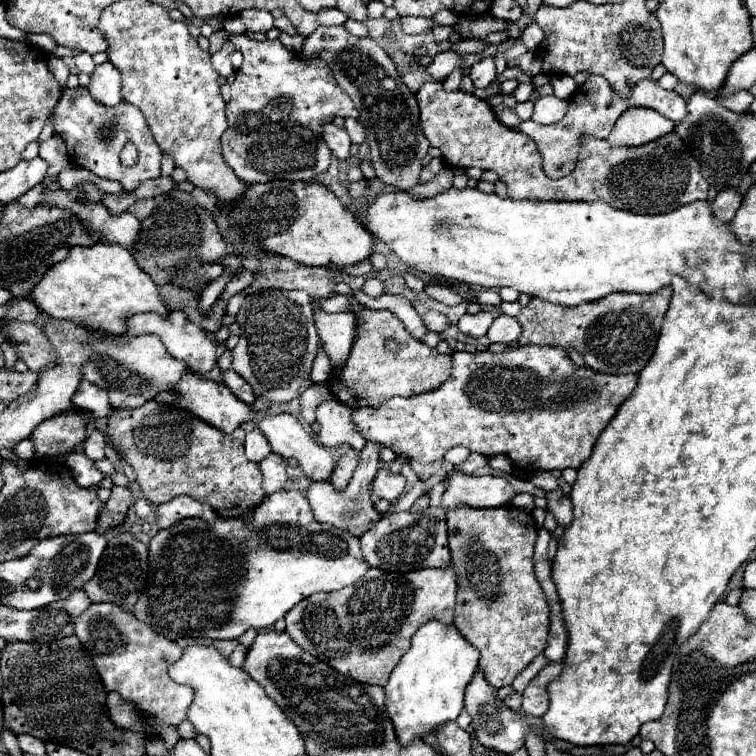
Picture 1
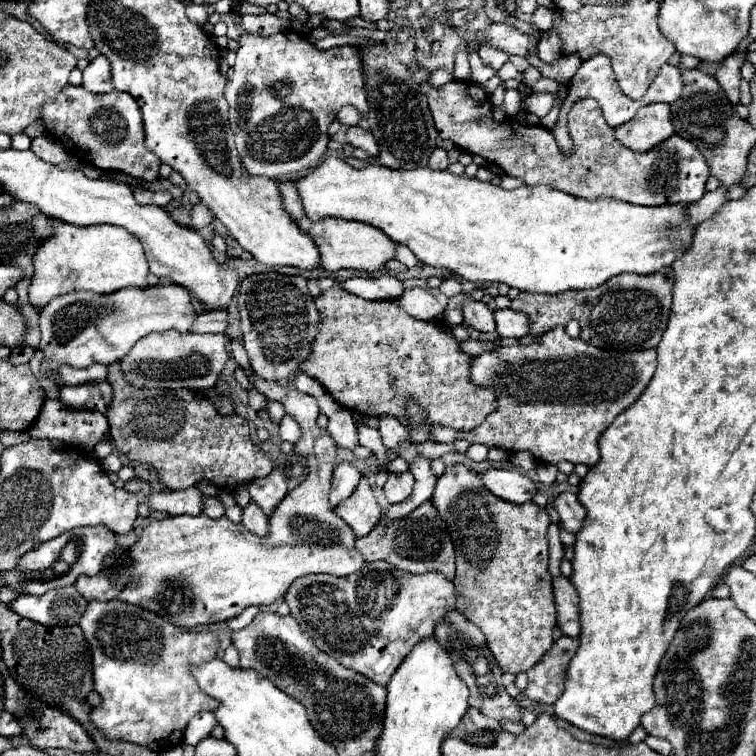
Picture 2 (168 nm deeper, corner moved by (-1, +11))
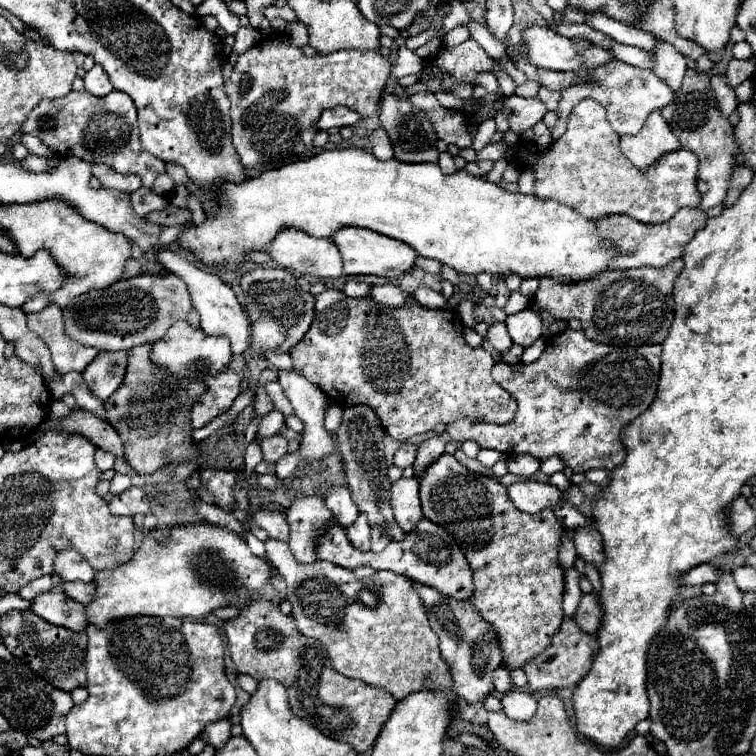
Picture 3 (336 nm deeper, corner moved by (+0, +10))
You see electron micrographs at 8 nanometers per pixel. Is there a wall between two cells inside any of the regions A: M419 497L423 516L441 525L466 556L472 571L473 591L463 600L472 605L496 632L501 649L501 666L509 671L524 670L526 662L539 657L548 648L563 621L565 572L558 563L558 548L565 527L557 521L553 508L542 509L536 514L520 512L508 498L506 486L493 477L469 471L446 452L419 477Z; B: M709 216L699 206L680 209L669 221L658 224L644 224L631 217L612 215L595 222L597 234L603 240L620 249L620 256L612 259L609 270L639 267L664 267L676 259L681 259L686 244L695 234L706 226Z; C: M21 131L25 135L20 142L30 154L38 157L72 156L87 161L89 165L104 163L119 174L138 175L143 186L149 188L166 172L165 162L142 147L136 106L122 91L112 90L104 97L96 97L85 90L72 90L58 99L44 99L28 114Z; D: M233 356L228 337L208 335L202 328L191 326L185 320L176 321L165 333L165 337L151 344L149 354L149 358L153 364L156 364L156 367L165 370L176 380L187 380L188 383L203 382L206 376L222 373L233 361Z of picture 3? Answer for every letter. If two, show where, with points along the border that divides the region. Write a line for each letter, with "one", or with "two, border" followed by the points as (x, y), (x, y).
A: one
B: one
C: two, border (25, 134), (34, 134), (57, 155)
D: one

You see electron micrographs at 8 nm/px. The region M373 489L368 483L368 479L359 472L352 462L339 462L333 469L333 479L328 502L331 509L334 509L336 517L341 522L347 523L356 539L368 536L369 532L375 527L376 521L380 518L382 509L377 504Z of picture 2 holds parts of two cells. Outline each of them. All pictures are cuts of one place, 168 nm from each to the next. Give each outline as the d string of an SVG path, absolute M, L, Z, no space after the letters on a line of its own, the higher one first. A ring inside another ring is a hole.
M339 462L333 469L333 479L328 502L331 509L347 501L356 492L363 475L352 462Z
M365 475L352 496L343 503L336 506L334 513L341 522L347 523L356 539L368 536L375 527L376 521L380 518L382 509L377 504L373 489L368 483Z

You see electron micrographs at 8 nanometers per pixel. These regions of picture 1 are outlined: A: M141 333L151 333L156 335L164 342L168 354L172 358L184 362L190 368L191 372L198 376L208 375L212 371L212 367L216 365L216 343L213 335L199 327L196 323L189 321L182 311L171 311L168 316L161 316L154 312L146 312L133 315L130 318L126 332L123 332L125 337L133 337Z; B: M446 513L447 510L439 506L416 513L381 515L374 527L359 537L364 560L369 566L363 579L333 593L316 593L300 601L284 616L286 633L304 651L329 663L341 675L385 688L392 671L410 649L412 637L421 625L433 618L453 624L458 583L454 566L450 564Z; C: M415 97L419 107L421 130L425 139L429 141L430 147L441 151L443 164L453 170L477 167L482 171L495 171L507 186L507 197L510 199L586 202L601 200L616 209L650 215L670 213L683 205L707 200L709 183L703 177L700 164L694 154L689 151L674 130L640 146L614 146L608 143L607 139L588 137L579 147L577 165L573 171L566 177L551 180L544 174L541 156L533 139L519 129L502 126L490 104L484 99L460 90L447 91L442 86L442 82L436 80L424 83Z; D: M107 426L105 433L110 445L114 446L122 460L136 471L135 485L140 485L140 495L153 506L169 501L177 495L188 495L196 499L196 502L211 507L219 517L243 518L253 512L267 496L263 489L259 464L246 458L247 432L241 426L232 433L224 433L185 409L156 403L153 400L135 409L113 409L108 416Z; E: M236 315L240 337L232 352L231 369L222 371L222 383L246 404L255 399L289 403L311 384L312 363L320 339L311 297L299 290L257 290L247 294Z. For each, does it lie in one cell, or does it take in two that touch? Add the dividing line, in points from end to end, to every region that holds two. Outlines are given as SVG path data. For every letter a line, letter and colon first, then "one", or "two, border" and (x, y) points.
A: one
B: two, border (449, 564), (438, 567), (421, 567), (406, 571), (388, 571), (377, 567), (369, 568)
C: one
D: one
E: two, border (231, 369), (243, 378), (256, 398)

